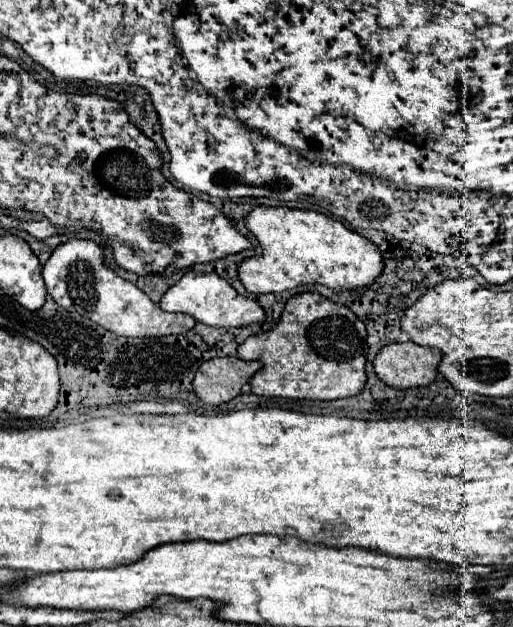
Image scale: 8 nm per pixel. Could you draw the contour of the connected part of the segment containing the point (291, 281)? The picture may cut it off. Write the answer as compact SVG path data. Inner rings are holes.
M256 207L246 217L246 227L256 235L260 245L264 247L262 255L250 257L240 265L240 279L248 293L282 293L294 289L298 285L326 285L334 291L352 291L360 287L368 287L384 269L384 259L378 247L366 237L358 235L352 229L346 229L338 219L326 217L316 211L302 209L286 209L286 207Z

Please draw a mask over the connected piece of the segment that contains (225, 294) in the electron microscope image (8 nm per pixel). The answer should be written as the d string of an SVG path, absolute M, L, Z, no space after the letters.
M186 273L168 293L162 297L160 307L170 313L186 313L196 321L210 327L244 327L252 323L264 323L264 309L258 301L246 299L236 293L236 289L216 273Z

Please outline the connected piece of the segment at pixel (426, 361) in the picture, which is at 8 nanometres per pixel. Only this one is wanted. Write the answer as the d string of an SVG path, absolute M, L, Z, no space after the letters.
M412 341L390 343L374 359L374 371L380 381L394 389L412 389L430 385L438 375L442 353L434 347L420 347Z

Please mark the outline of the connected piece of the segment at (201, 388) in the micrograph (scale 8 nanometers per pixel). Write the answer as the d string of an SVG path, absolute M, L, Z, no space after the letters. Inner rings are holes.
M220 357L204 361L192 381L196 397L208 405L220 405L242 393L242 387L262 367L260 361L244 361L240 357Z

